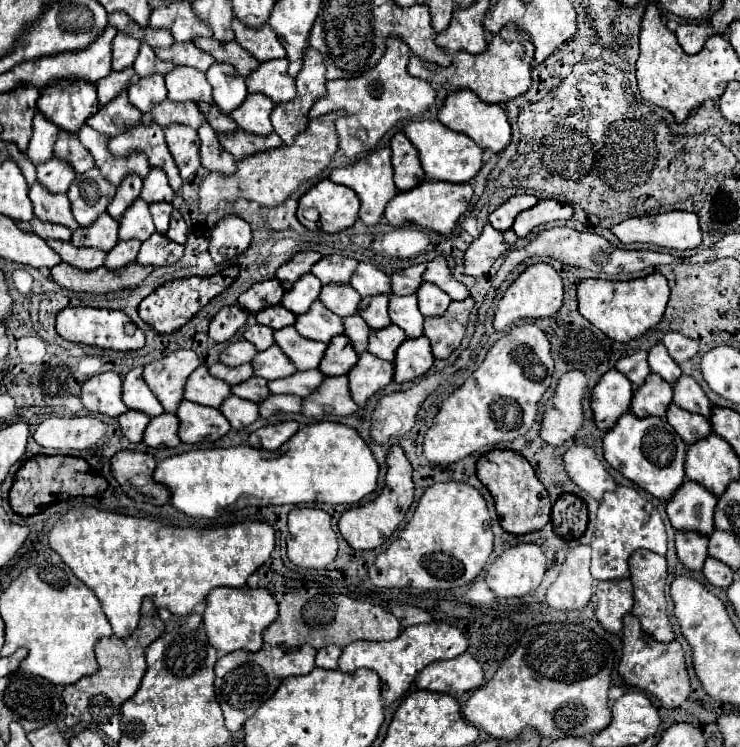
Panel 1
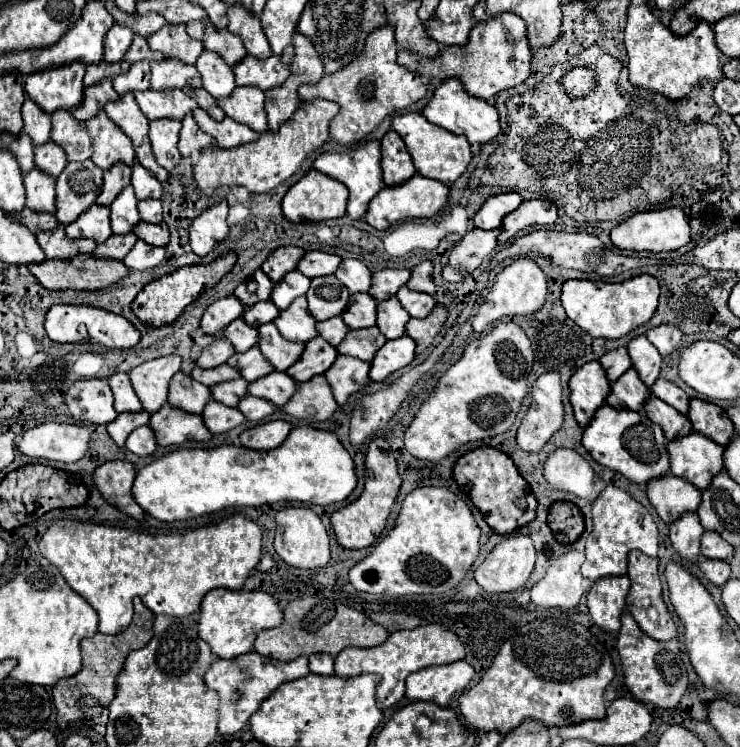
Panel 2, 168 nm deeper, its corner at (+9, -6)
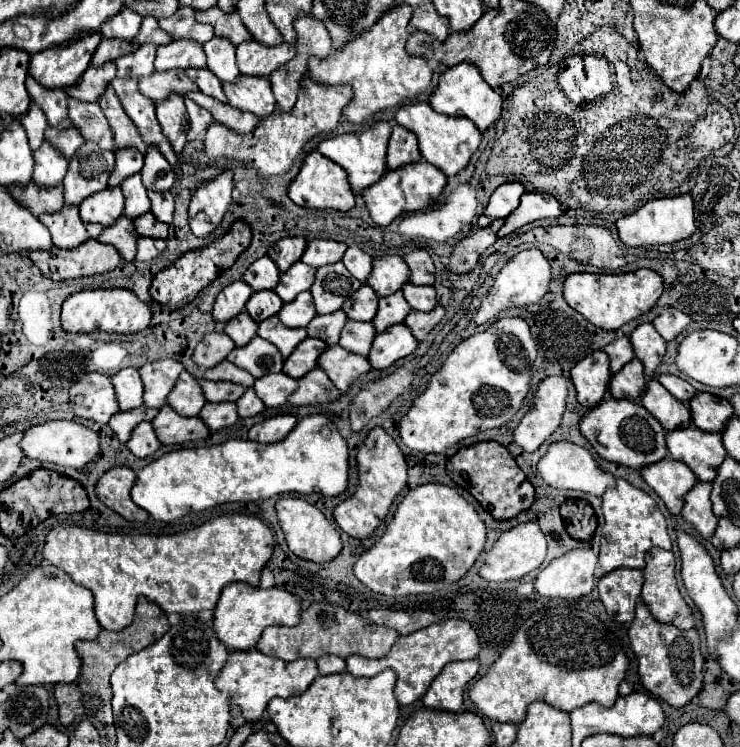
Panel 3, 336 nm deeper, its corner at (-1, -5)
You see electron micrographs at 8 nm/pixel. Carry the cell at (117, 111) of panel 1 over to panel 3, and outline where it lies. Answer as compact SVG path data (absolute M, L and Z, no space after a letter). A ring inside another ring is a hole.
M105 63L103 67L91 67L83 73L77 85L67 89L69 97L75 97L79 101L99 101L99 97L105 93L107 85L115 79L115 63Z

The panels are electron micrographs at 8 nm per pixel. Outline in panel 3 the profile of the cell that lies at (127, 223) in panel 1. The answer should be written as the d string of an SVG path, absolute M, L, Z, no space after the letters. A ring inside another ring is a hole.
M131 175L121 183L121 191L125 195L125 217L127 219L137 219L139 215L149 211L149 197L147 189L141 183L141 175Z

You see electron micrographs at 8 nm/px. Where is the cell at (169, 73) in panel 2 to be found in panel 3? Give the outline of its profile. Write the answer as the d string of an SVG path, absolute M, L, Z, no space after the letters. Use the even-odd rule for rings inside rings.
M171 41L169 45L163 45L157 49L157 59L155 59L155 69L159 73L167 69L205 69L205 53L203 47L195 41Z

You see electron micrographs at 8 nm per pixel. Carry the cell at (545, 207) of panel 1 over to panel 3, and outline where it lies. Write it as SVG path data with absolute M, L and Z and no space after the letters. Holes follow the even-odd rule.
M525 193L521 197L519 207L505 219L505 225L499 229L499 237L505 237L517 229L521 229L527 223L533 223L537 219L555 219L561 215L561 207L555 197L547 193Z

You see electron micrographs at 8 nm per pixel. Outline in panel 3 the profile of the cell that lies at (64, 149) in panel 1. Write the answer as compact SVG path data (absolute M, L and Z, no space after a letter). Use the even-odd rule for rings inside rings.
M69 99L69 121L85 141L95 141L101 149L113 151L113 133L99 103L83 103Z

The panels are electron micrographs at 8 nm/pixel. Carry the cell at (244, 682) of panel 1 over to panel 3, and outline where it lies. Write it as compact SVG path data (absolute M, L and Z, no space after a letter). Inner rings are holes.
M257 649L253 651L235 651L229 655L225 667L215 679L215 687L219 691L229 693L231 697L231 727L241 727L245 723L255 723L267 703L273 697L291 697L301 695L311 681L319 675L315 659L297 659L297 661L281 661L271 655L263 655Z

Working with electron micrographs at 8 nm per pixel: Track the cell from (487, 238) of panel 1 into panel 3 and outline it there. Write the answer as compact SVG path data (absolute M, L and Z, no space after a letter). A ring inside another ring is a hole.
M497 219L489 227L477 229L473 235L459 241L457 247L451 253L451 259L449 259L447 267L457 275L471 273L477 267L483 251L489 249L497 241L497 231L503 227L503 223L505 223L503 219Z

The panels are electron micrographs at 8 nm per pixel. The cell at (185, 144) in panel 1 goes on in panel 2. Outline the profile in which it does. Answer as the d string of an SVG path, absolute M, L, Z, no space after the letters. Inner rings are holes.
M159 118L149 122L149 140L153 154L167 172L171 172L181 160L181 154L177 150L179 130L181 130L181 122L173 118Z

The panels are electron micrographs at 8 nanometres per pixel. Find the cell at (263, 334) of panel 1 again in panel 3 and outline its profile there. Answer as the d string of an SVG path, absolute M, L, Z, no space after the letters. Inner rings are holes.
M241 311L237 317L225 323L225 333L235 341L237 347L247 345L257 335L259 325L249 317L247 311Z

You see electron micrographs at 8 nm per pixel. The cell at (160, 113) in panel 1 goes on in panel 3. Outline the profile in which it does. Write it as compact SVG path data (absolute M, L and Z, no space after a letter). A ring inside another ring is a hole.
M167 71L167 73L153 73L149 77L139 79L139 91L149 97L153 103L167 101L171 95L185 97L187 93L195 91L193 81L185 75L185 71Z

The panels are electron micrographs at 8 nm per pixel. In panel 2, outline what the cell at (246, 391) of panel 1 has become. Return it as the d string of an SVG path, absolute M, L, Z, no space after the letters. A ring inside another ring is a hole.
M243 378L221 382L211 388L211 398L225 406L237 406L239 398L245 394L247 394L247 382Z

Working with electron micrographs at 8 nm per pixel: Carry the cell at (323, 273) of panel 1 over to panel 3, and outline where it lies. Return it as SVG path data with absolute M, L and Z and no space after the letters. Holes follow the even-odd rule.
M313 239L313 241L309 241L301 261L319 269L323 265L341 261L345 249L347 249L345 243L337 243L337 241L329 241L329 239Z

